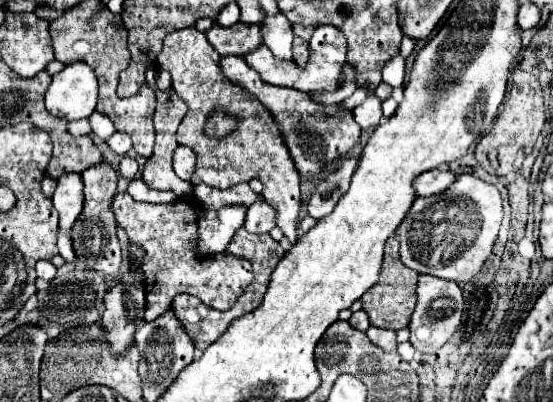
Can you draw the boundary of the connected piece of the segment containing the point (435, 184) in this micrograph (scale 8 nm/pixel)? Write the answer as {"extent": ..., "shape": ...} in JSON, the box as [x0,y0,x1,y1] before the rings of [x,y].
{"extent":[413,169,455,197],"shape":[[[433,169],[433,171],[425,171],[421,173],[415,181],[413,181],[413,189],[417,191],[417,195],[421,197],[429,197],[433,193],[441,193],[449,187],[449,183],[455,181],[455,175],[447,169]]]}

